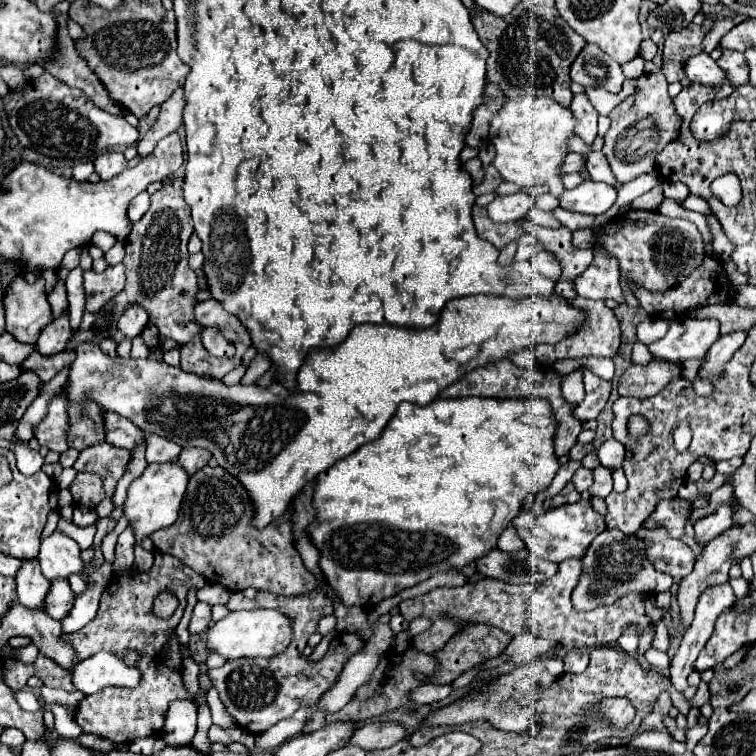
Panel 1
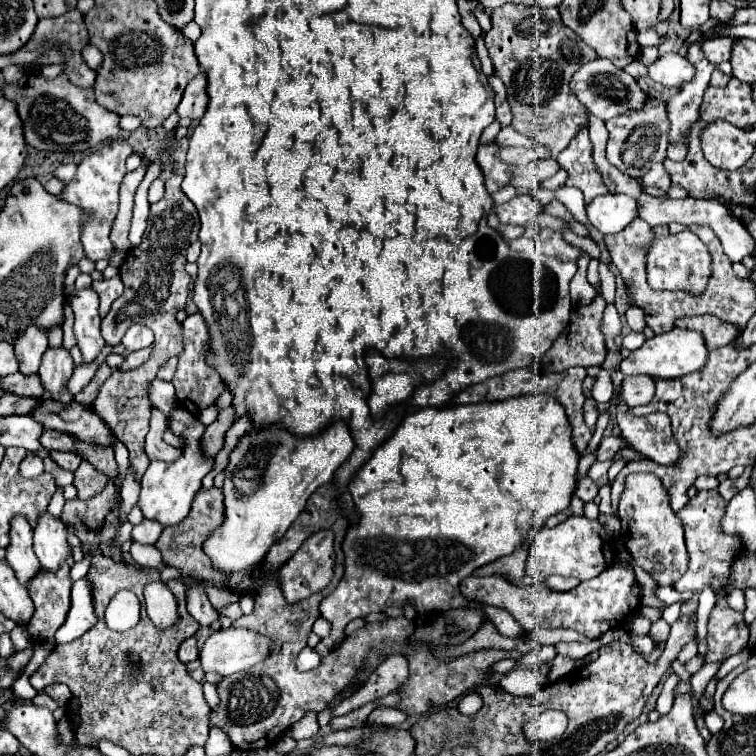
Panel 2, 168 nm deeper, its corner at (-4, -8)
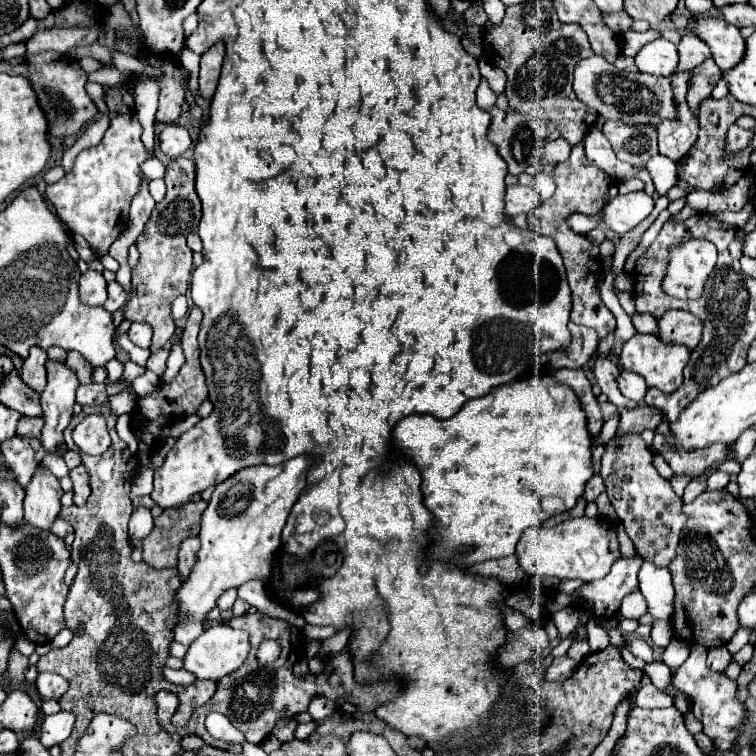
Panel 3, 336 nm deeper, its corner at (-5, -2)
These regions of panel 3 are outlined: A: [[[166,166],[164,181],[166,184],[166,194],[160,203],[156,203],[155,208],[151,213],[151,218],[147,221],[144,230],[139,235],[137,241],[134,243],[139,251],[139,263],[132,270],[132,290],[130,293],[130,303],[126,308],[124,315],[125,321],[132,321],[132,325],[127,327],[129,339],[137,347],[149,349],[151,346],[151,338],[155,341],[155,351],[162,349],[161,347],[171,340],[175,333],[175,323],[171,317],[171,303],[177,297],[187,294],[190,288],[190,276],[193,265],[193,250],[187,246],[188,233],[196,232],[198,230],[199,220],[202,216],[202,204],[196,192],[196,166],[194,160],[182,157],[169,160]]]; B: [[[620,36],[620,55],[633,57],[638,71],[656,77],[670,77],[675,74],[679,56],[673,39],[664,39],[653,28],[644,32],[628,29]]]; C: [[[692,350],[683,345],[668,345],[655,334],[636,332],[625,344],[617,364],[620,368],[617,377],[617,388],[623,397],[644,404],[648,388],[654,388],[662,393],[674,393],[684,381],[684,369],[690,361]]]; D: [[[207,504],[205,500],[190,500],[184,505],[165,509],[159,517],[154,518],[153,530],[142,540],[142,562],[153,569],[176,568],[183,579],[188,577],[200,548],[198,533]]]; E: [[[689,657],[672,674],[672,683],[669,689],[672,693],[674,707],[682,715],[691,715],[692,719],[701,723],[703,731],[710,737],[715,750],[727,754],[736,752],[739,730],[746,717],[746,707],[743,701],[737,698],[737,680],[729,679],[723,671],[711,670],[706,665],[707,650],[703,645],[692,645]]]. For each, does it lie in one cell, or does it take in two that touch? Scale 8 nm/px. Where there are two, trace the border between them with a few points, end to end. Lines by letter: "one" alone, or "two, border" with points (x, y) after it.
A: two, border (132, 322), (145, 322), (151, 329), (152, 337)
B: two, border (661, 37), (649, 40), (636, 52), (634, 57)
C: two, border (620, 370), (625, 369), (636, 372), (645, 382), (647, 388)
D: two, border (197, 536), (187, 536), (180, 543), (176, 567)
E: two, border (672, 682), (689, 699), (689, 714)

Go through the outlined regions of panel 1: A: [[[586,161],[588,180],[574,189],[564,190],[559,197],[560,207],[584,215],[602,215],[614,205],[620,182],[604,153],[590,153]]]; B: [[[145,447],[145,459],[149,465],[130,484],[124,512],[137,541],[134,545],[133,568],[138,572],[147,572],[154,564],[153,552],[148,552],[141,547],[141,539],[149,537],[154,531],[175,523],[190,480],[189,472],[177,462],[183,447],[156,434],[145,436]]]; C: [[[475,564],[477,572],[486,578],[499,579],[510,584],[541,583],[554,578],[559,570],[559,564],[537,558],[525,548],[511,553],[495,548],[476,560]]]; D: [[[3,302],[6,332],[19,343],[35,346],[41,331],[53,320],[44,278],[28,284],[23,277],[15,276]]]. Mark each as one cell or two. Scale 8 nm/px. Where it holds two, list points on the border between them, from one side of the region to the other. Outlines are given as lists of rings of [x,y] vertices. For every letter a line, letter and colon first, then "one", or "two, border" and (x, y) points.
A: two, border (588, 178), (603, 181), (616, 188)
B: two, border (176, 461), (151, 462), (149, 464)
C: one
D: one

